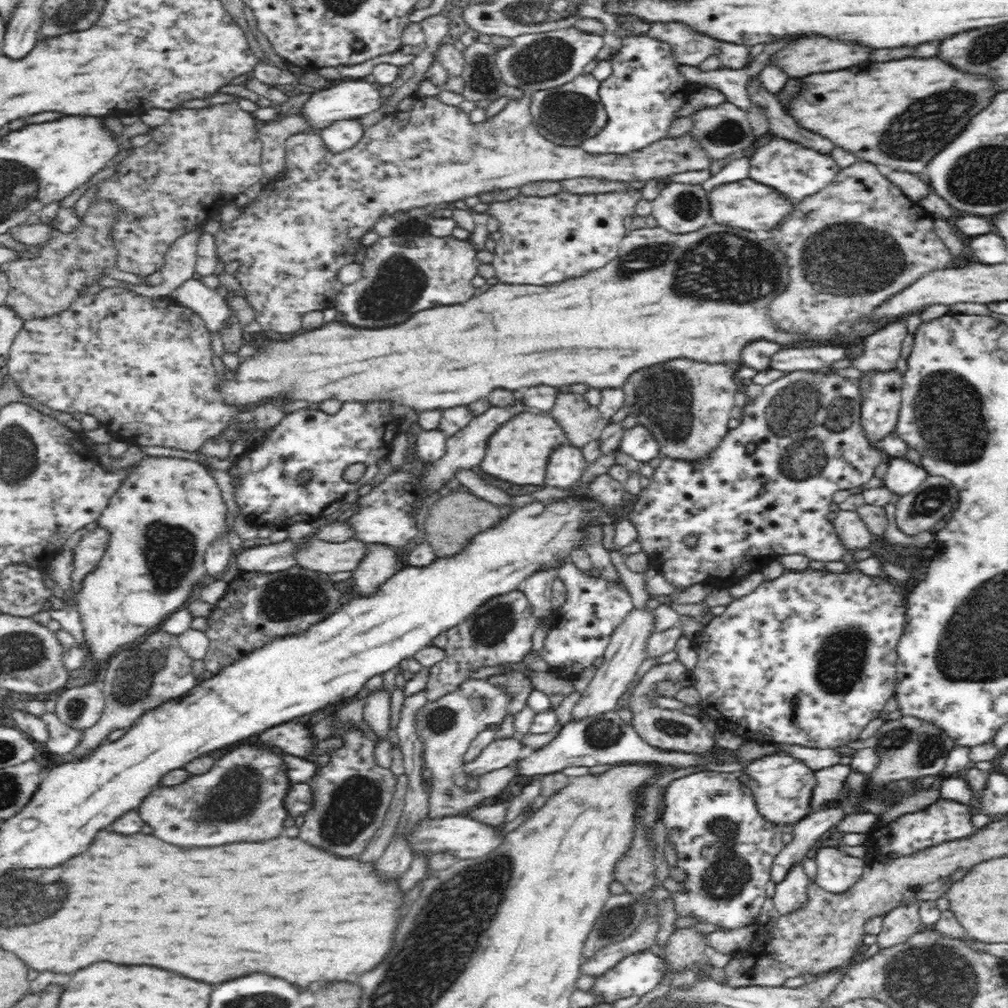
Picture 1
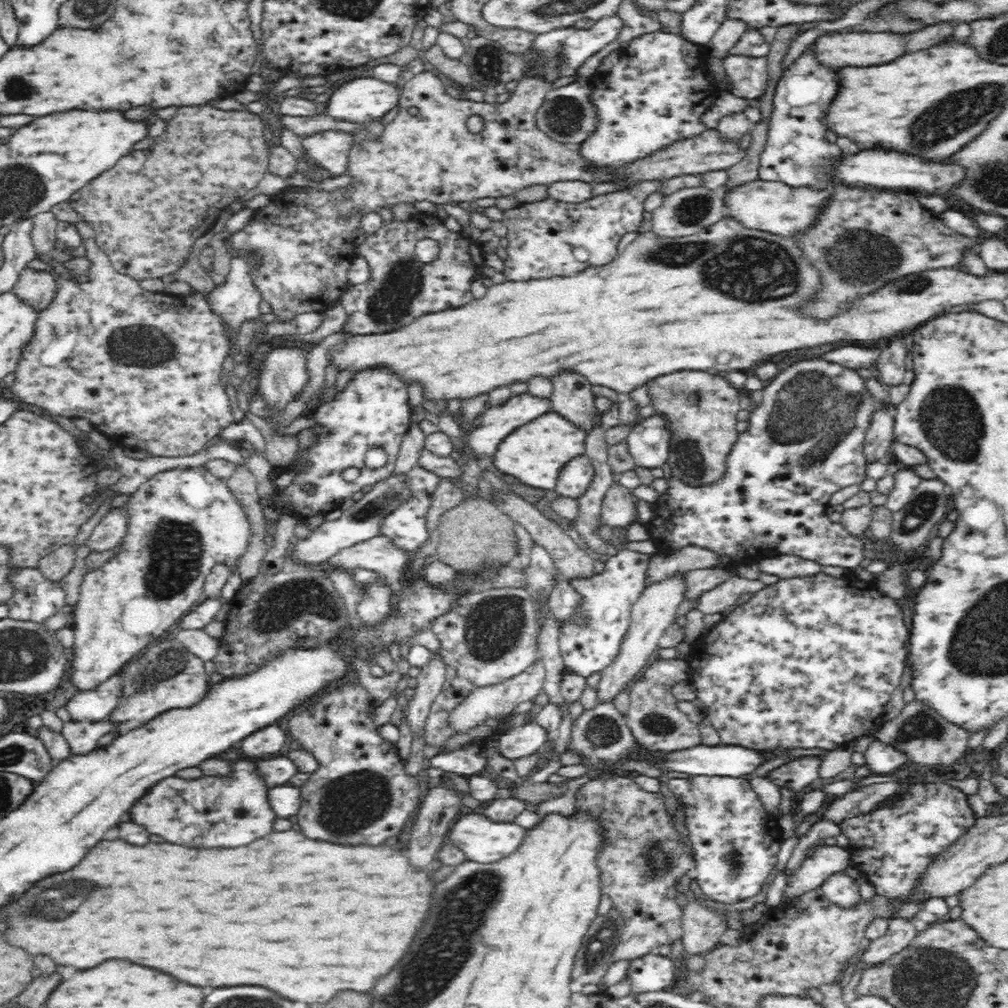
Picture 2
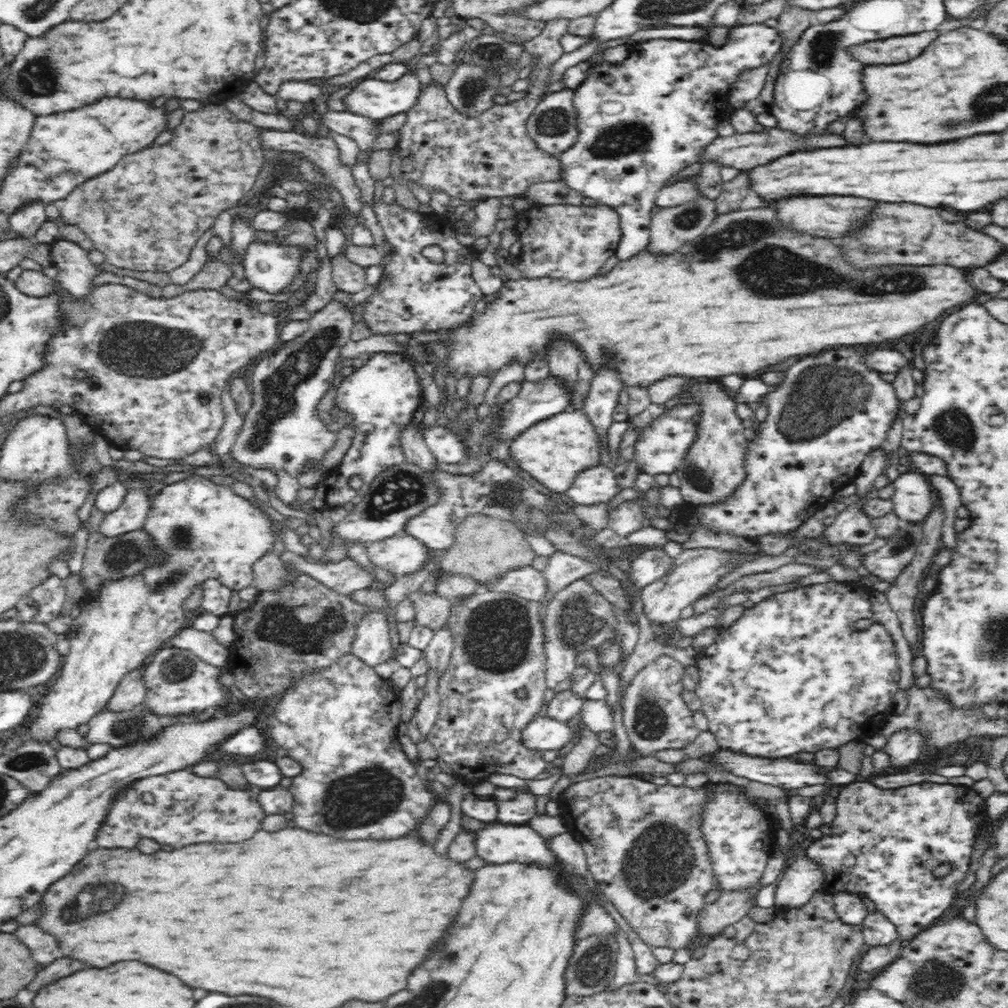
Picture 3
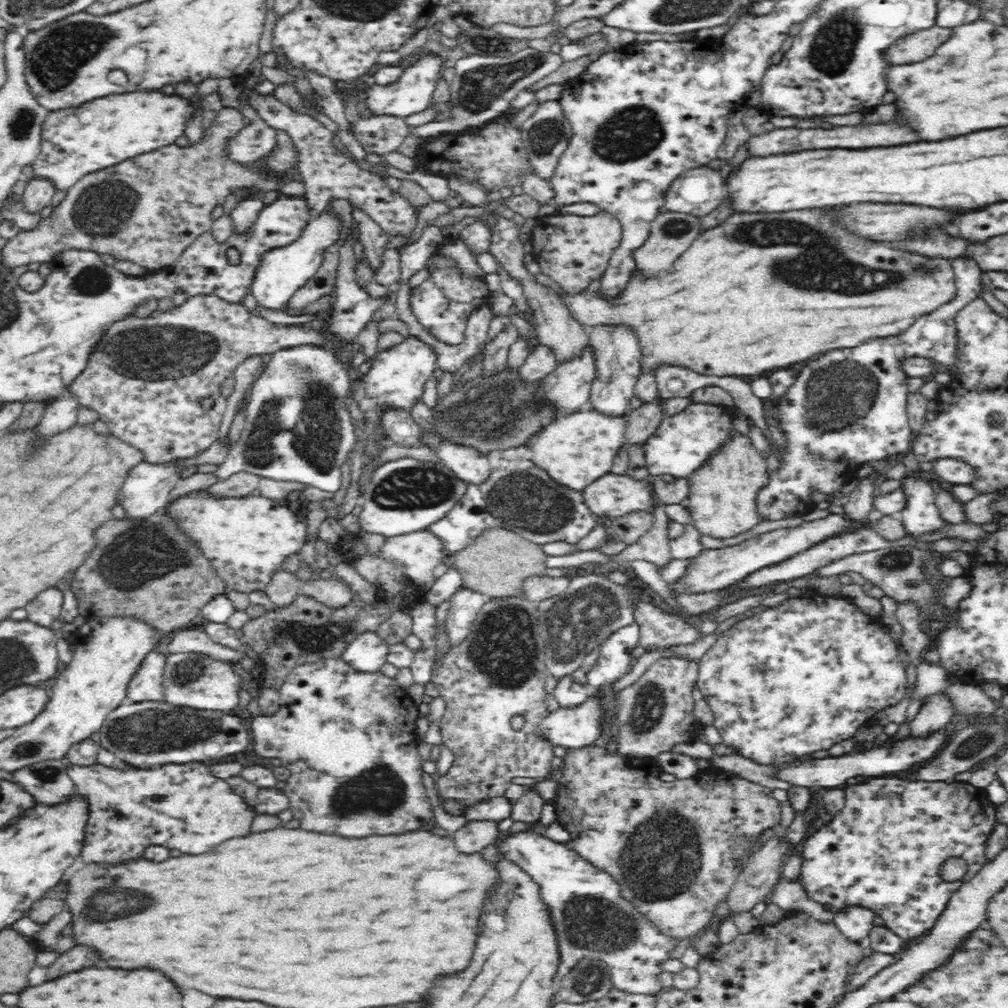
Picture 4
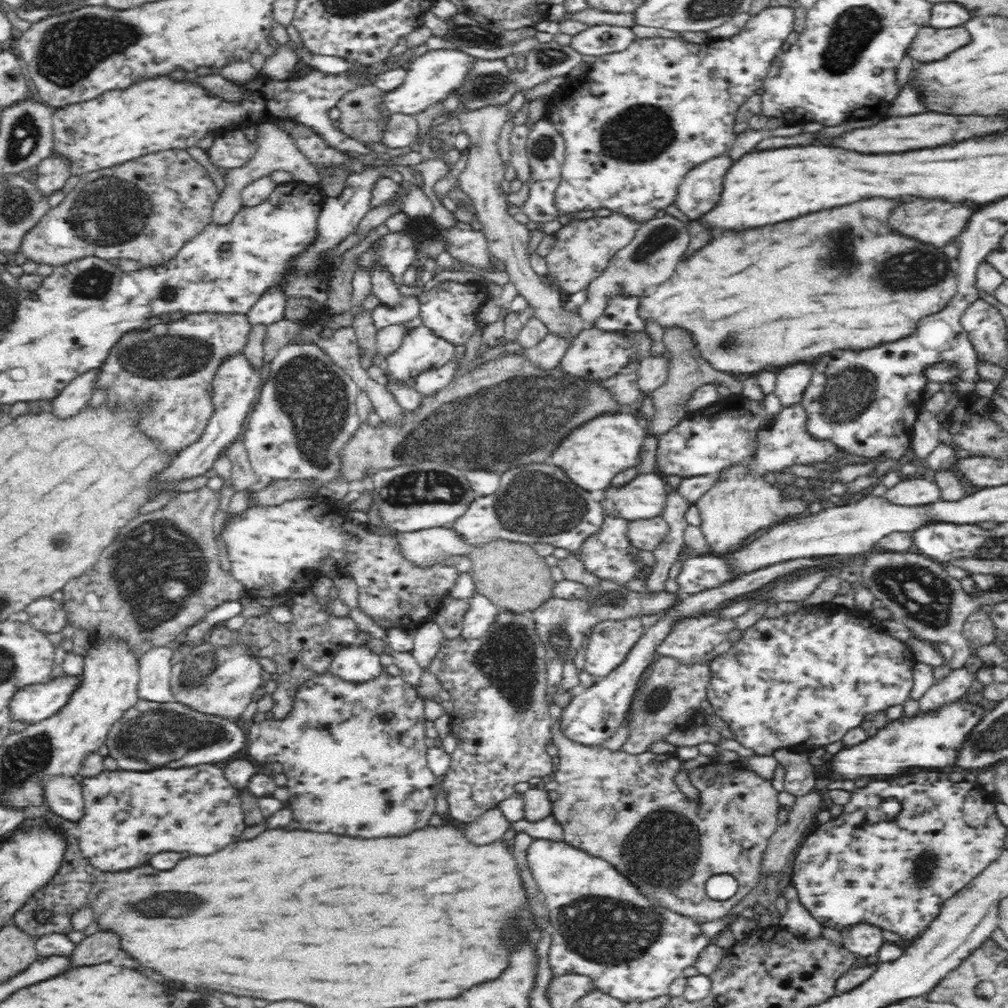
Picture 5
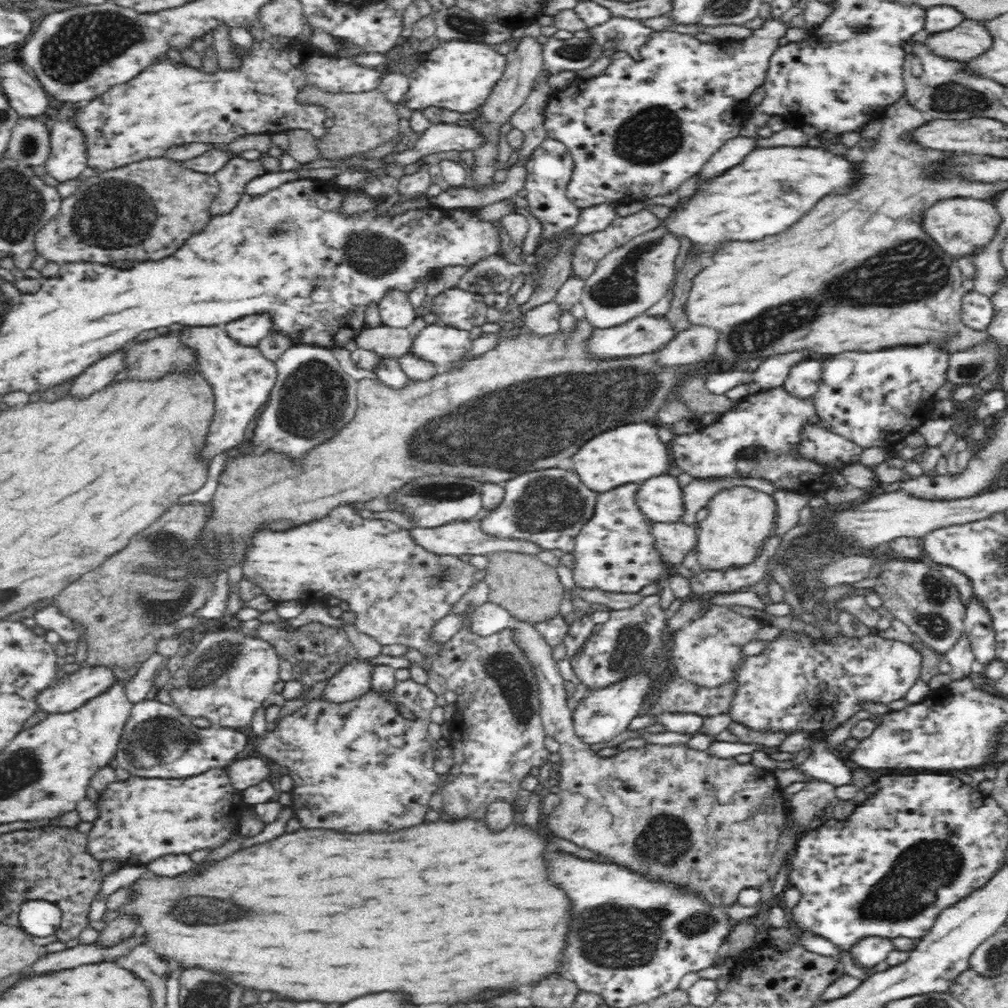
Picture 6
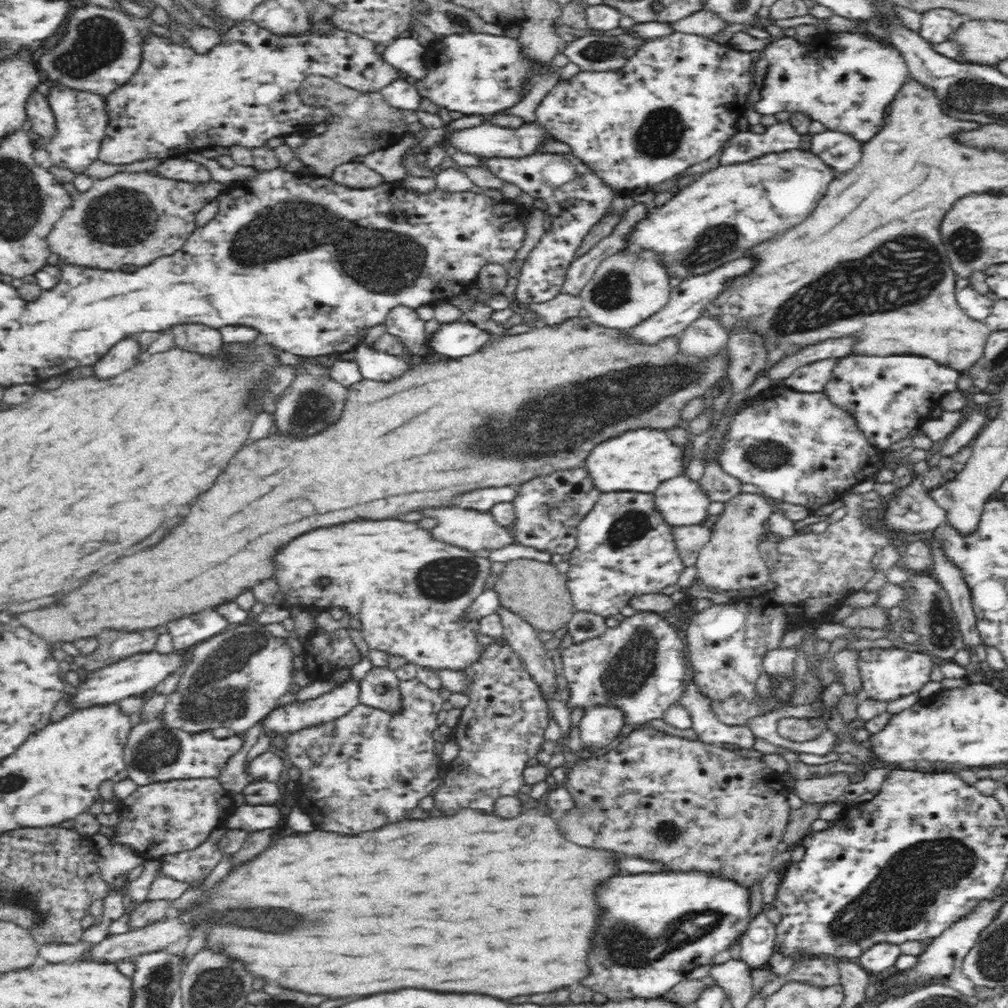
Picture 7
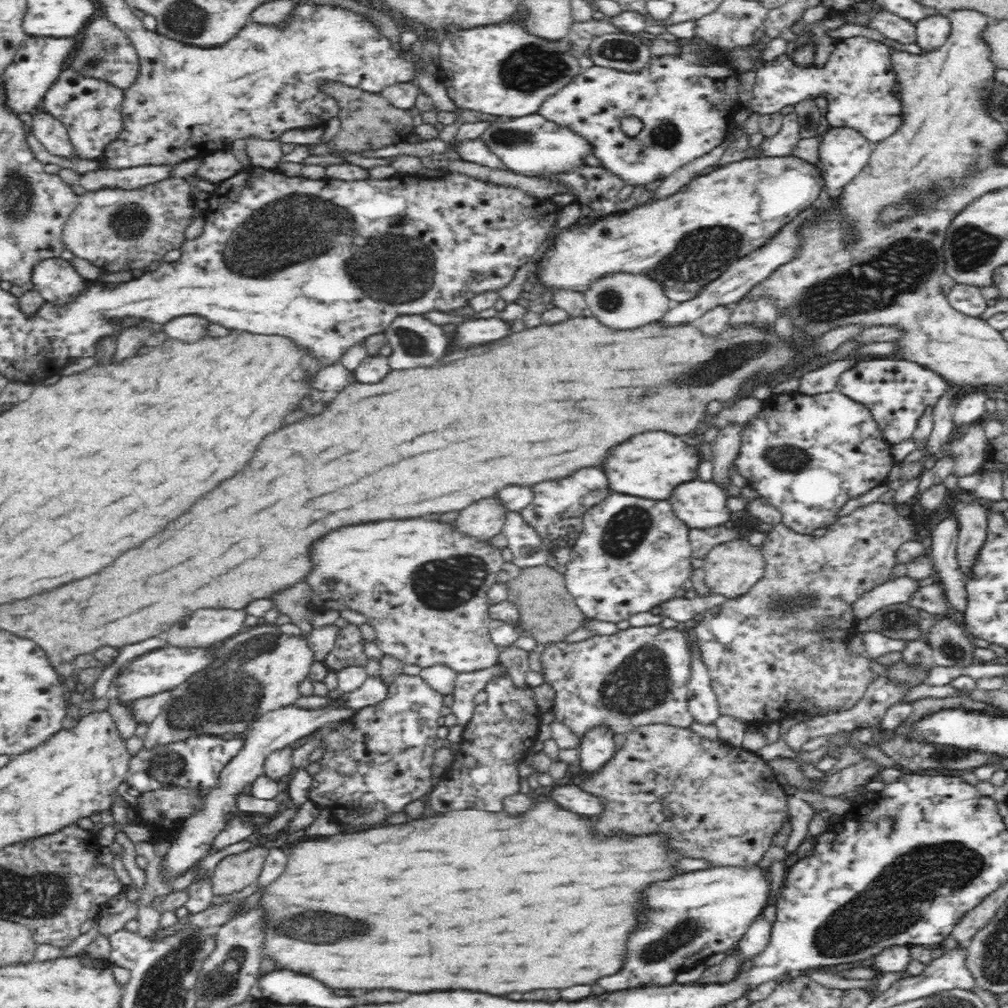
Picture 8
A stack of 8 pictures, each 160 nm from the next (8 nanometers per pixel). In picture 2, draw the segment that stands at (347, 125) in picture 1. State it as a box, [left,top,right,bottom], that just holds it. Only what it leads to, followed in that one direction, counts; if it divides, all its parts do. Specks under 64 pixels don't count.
[300,130,354,178]

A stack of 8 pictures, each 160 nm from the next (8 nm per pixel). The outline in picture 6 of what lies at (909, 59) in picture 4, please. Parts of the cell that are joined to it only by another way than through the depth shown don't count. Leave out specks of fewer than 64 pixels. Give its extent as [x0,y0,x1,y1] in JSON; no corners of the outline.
[924,20,994,62]

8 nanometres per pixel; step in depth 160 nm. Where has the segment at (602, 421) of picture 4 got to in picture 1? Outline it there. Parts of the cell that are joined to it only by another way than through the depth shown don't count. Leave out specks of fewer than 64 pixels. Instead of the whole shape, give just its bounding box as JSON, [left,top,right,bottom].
[480,414,570,486]

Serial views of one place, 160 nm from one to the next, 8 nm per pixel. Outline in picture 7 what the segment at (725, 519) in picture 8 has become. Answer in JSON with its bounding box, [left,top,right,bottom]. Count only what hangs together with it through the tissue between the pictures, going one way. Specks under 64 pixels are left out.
[653,475,710,527]

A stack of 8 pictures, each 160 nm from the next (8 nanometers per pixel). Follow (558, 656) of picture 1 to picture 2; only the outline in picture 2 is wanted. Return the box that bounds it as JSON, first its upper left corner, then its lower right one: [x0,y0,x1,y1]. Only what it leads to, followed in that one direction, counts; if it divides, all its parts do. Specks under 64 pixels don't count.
[560,546,654,676]

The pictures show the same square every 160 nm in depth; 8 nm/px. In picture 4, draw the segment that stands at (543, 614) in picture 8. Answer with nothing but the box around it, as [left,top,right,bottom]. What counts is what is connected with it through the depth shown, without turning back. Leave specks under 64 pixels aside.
[452,528,546,599]

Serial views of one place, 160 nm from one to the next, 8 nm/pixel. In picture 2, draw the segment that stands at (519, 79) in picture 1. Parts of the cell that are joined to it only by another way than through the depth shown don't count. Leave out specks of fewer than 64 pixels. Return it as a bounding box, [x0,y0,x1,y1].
[524,10,624,82]

